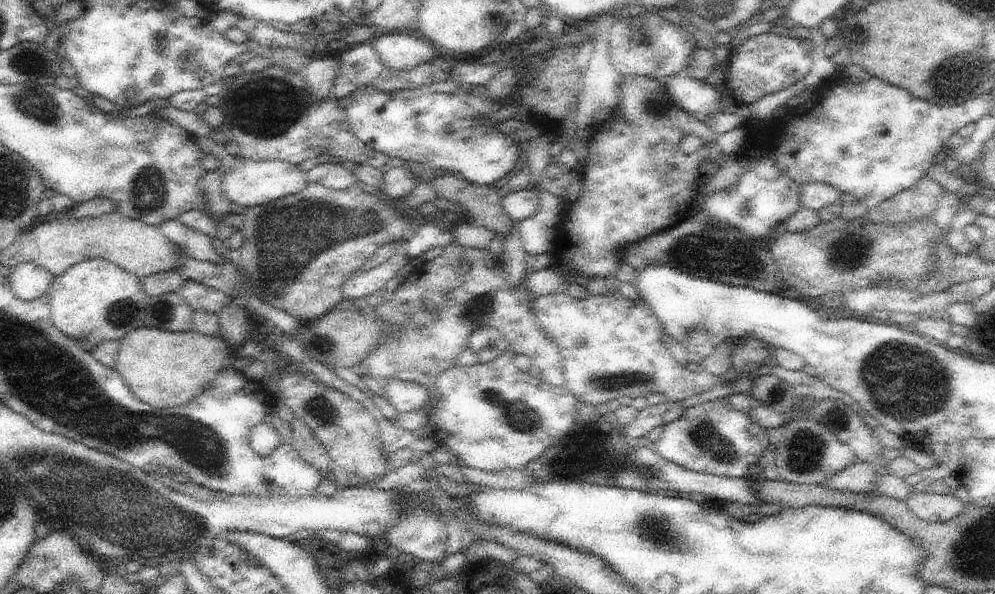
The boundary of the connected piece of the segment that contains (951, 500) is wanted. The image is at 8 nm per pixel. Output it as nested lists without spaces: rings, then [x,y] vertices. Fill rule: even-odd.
[[[912,492],[906,500],[908,508],[928,522],[948,522],[965,510],[964,504],[954,494]]]

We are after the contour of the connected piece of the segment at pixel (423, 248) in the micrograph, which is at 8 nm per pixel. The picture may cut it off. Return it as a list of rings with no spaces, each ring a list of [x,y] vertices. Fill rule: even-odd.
[[[431,223],[424,224],[408,237],[407,254],[416,262],[418,257],[426,254],[428,250],[436,246],[446,248],[454,242],[455,238],[452,232],[438,228]]]

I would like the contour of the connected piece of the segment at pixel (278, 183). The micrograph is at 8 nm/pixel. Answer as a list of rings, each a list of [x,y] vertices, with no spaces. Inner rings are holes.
[[[242,155],[235,157],[224,156],[221,159],[222,166],[222,188],[224,194],[230,202],[242,206],[242,208],[252,208],[262,206],[266,203],[284,198],[288,194],[296,194],[308,186],[308,173],[300,170],[299,165],[281,160],[252,160],[244,158]]]

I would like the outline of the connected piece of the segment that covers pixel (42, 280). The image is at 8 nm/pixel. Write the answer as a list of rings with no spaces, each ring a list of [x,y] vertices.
[[[22,262],[11,271],[8,282],[20,300],[32,301],[42,295],[48,295],[55,276],[32,262]]]

